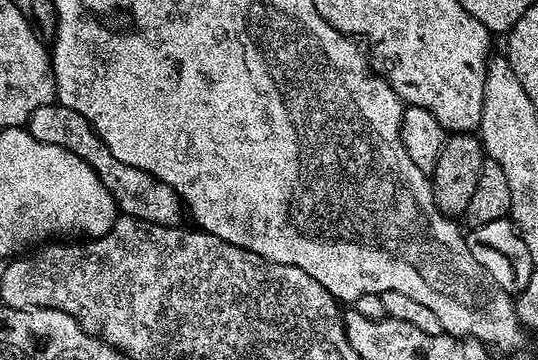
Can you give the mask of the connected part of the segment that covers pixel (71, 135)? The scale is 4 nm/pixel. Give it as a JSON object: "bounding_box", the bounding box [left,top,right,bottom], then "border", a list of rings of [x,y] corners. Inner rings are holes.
{"bounding_box":[29,104,185,226],"border":[[[58,104],[42,106],[33,112],[29,123],[31,135],[45,144],[57,144],[69,152],[73,152],[81,160],[85,160],[97,172],[101,184],[115,197],[115,205],[128,218],[140,218],[162,226],[179,226],[179,217],[185,214],[185,207],[173,188],[153,175],[146,174],[132,166],[121,164],[117,156],[109,152],[109,148],[97,136],[95,129],[81,116],[81,112],[73,112],[73,108],[65,108]]]}

